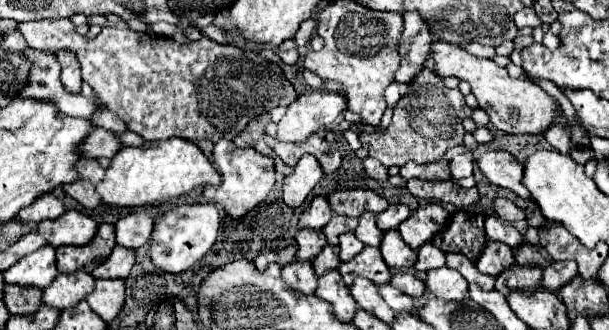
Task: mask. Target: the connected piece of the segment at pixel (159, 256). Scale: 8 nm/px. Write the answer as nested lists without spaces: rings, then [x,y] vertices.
[[[193,204],[175,206],[173,210],[161,214],[155,220],[151,234],[151,260],[159,270],[165,272],[185,272],[195,262],[199,262],[215,244],[219,232],[219,210],[213,204]]]

